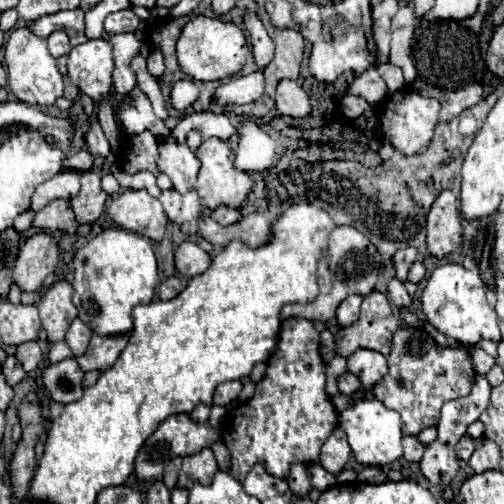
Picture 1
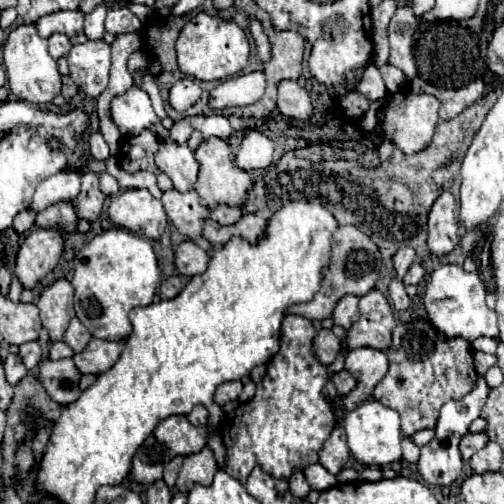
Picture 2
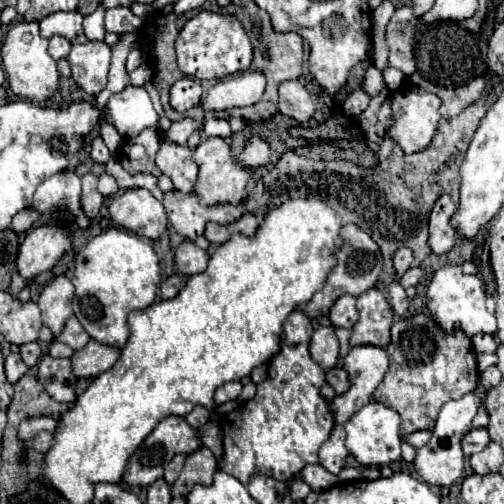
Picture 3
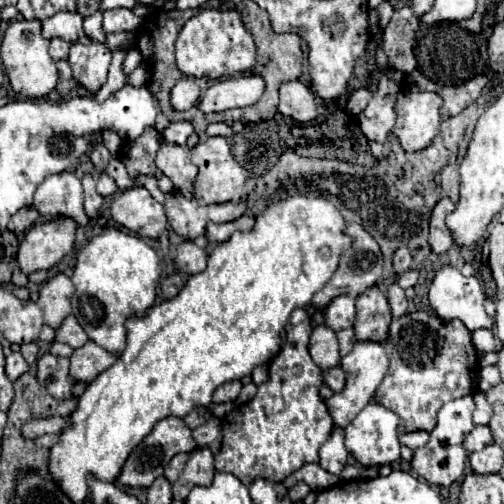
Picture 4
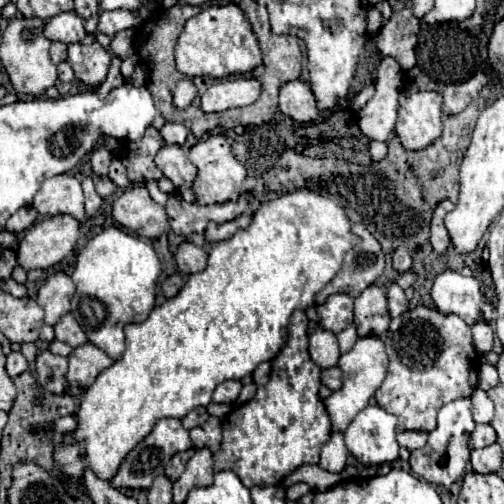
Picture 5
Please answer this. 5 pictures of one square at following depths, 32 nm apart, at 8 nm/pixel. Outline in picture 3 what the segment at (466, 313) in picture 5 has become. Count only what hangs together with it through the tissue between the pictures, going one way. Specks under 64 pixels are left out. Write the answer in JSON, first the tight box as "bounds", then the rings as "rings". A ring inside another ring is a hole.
{"bounds":[428,266,496,338],"rings":[[[442,266],[440,270],[434,272],[434,278],[428,286],[428,308],[432,318],[446,330],[452,332],[456,328],[462,328],[470,338],[478,332],[486,332],[486,334],[494,334],[496,332],[496,316],[492,316],[486,306],[486,292],[484,292],[484,284],[476,274],[462,274],[462,270],[458,266]]]}

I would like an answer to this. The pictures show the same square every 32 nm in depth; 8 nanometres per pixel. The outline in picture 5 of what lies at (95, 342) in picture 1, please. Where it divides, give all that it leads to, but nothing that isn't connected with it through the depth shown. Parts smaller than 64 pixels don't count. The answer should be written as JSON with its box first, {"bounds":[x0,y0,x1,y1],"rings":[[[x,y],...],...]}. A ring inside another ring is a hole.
{"bounds":[64,342,114,388],"rings":[[[86,342],[72,350],[68,356],[68,370],[64,374],[66,386],[78,386],[88,388],[102,370],[112,366],[114,360],[110,360],[100,348]]]}

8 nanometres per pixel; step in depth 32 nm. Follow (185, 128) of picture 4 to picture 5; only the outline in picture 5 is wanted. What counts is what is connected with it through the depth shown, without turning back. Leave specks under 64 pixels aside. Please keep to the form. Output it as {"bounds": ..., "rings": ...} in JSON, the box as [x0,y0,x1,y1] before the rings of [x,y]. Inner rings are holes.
{"bounds":[160,124,188,146],"rings":[[[164,124],[160,128],[160,134],[162,134],[162,138],[164,138],[166,144],[178,144],[178,146],[182,146],[184,140],[186,140],[186,136],[188,136],[188,128],[184,128],[182,124]]]}

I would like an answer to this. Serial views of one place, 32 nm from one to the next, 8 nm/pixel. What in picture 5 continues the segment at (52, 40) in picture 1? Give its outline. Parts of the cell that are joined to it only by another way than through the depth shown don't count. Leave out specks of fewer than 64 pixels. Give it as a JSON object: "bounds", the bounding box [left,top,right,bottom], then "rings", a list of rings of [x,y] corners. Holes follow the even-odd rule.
{"bounds":[50,42,66,64],"rings":[[[52,42],[52,48],[50,48],[50,56],[52,56],[52,62],[54,64],[60,64],[66,60],[66,44],[62,42]]]}

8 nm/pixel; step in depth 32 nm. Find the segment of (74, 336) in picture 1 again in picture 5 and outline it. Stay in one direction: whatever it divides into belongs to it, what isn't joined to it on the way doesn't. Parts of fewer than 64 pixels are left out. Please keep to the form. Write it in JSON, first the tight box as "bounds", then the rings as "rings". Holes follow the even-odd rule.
{"bounds":[52,312,86,348],"rings":[[[70,312],[64,314],[52,328],[54,328],[56,340],[62,340],[62,342],[70,344],[72,348],[76,348],[76,346],[86,342],[86,336],[84,336],[82,328],[76,324],[76,320],[74,320],[74,316]]]}

